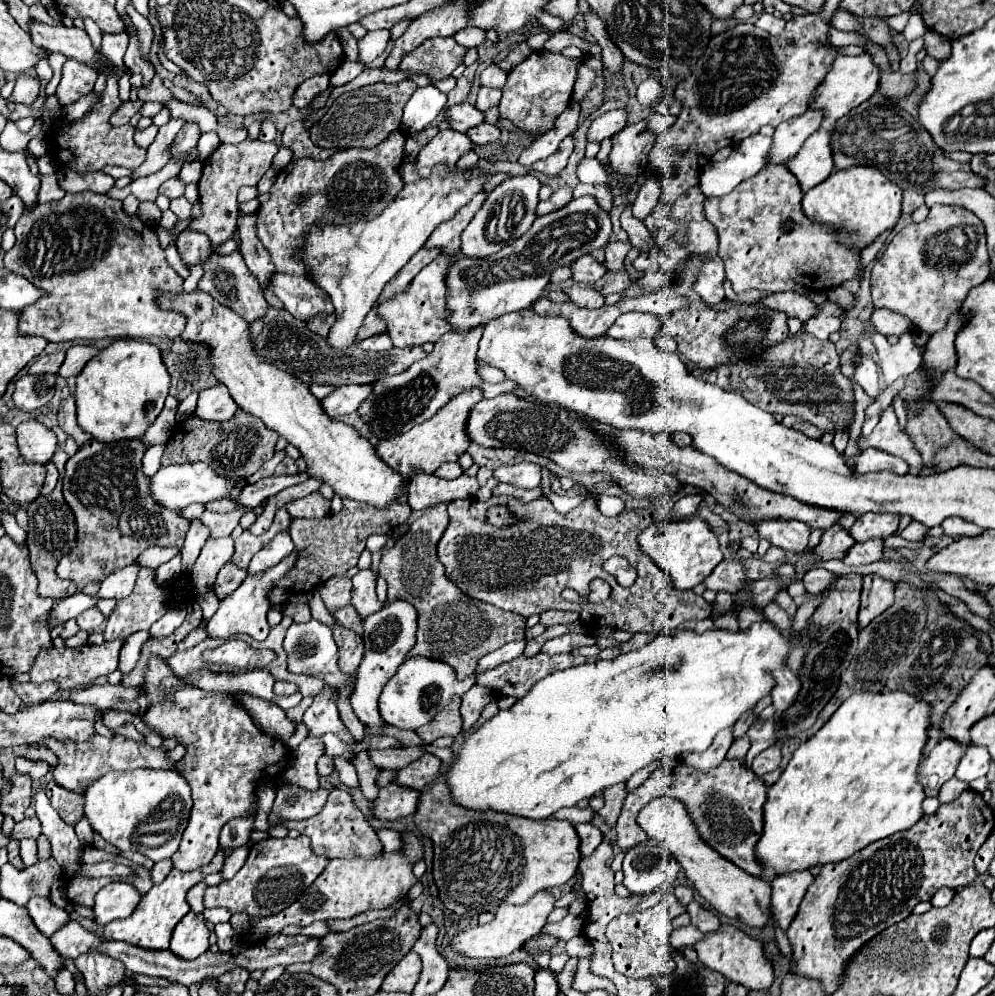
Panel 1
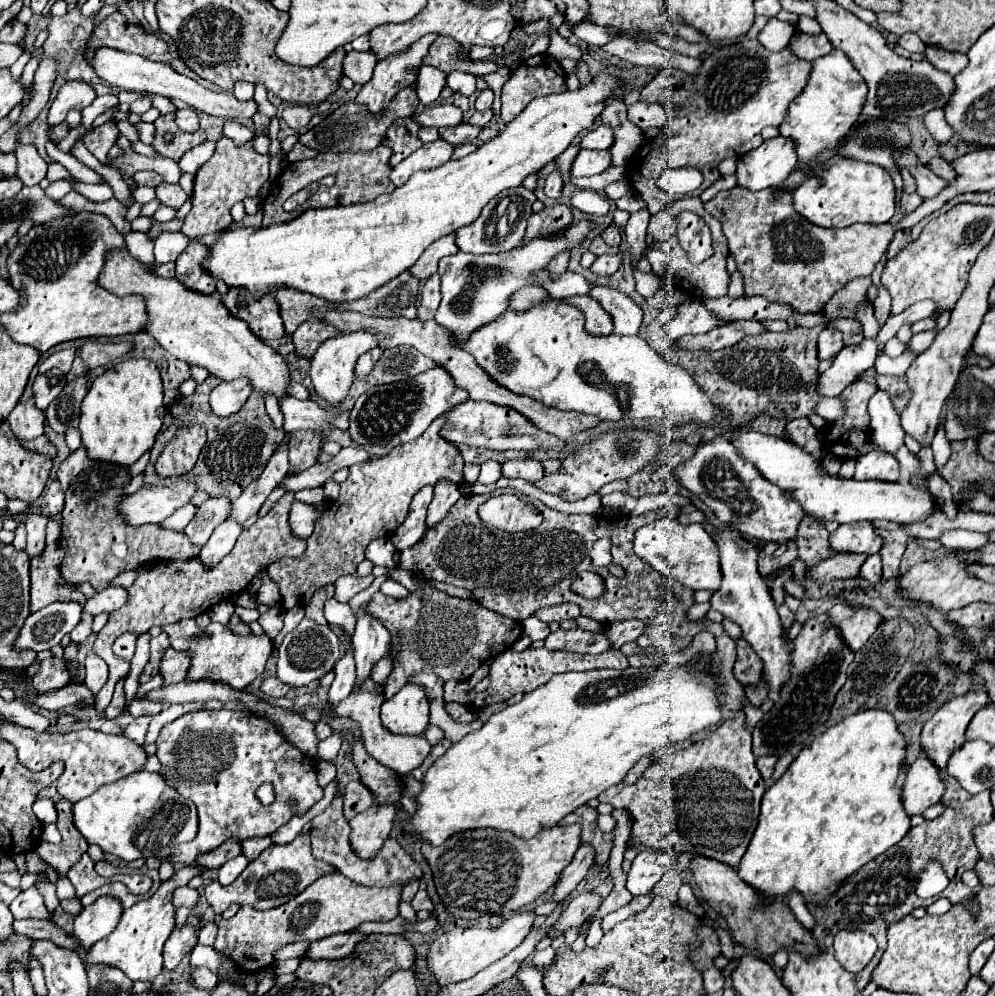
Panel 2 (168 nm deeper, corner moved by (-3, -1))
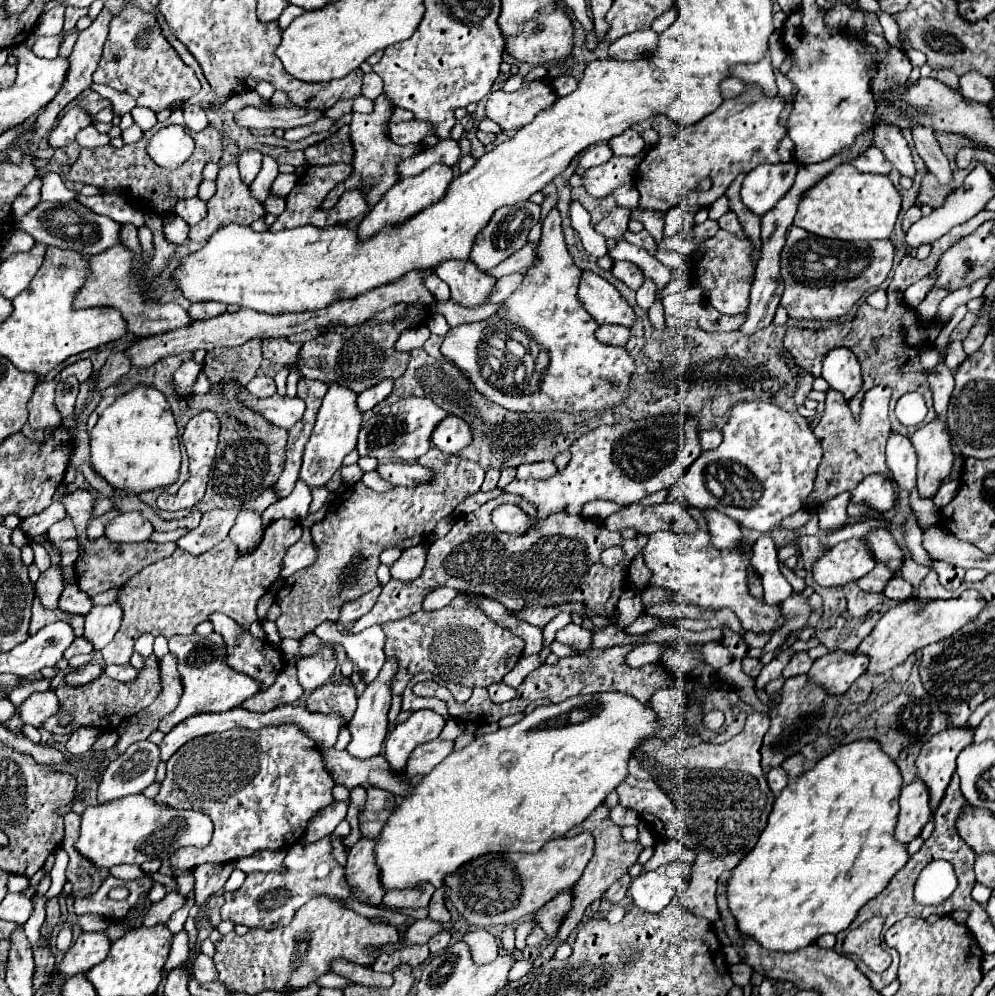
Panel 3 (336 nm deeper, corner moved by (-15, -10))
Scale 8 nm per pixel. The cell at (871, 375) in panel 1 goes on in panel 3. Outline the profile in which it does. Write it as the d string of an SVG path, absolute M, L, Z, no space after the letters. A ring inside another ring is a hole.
M891 431L887 439L887 467L893 473L897 485L905 491L915 487L915 473L917 473L917 455L915 447L911 447L911 439Z

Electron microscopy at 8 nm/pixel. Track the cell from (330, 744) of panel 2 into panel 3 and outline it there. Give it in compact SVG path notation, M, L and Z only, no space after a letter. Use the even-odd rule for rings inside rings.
M385 659L385 665L381 667L375 681L367 683L365 691L359 695L357 711L347 725L347 729L351 731L351 743L347 745L349 755L355 755L359 759L379 755L381 745L383 745L385 735L387 735L387 725L389 725L387 711L389 711L389 705L391 705L391 679L395 679L395 671L397 671L397 659Z

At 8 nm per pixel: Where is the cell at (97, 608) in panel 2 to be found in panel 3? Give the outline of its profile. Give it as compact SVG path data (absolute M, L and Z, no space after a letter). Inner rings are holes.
M117 603L97 605L85 615L85 637L99 651L103 649L119 631L123 619L123 611Z

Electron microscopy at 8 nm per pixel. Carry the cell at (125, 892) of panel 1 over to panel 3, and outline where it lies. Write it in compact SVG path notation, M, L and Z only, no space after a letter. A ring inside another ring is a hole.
M105 931L95 933L81 933L71 949L65 953L59 969L67 977L77 975L81 971L89 971L97 963L101 963L111 949L111 939Z

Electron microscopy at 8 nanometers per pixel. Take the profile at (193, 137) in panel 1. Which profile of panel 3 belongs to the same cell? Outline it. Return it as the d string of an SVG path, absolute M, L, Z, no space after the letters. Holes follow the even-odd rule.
M197 105L187 107L183 113L185 113L185 125L189 131L203 131L209 125L209 121L205 117L205 109L201 109Z

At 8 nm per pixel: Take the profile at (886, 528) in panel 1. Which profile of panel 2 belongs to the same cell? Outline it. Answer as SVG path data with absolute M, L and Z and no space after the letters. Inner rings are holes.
M851 522L841 524L833 534L829 534L829 546L831 554L875 554L879 552L881 542L871 522Z

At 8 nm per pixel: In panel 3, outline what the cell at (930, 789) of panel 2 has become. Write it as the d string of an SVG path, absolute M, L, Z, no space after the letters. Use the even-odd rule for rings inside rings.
M917 779L915 783L903 787L899 797L899 807L901 811L899 811L895 837L901 843L911 843L921 833L925 823L933 817L927 785L921 779Z

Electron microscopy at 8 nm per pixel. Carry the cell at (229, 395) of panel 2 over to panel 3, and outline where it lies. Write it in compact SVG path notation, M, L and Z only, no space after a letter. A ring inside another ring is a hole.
M257 375L257 377L247 385L247 391L249 391L253 397L265 399L265 397L275 395L275 383L273 383L273 379L267 377L267 375Z

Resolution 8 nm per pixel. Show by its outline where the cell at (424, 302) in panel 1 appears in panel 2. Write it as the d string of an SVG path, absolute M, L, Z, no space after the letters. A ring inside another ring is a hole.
M433 274L427 278L423 292L421 292L421 304L419 304L419 318L431 320L439 308L441 296L439 296L439 276Z

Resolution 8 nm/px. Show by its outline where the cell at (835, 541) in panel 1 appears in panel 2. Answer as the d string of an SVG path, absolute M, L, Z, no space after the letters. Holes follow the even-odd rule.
M835 554L815 566L815 574L807 574L807 578L819 578L819 582L831 580L847 580L857 578L859 568L867 556L863 554Z

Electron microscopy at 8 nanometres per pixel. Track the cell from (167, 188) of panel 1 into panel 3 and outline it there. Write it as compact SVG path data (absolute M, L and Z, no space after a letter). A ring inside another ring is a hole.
M189 197L189 199L177 201L177 205L175 205L175 215L185 219L189 225L199 223L205 217L205 213L207 213L205 201L199 197Z

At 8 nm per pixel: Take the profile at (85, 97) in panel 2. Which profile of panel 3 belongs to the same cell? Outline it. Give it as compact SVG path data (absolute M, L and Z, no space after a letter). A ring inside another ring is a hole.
M79 105L71 107L71 109L59 119L55 131L51 131L51 135L49 135L49 145L51 145L51 147L67 147L69 143L75 141L77 131L81 131L81 129L87 127L89 123L91 123L91 115L89 115L83 107L79 107Z

